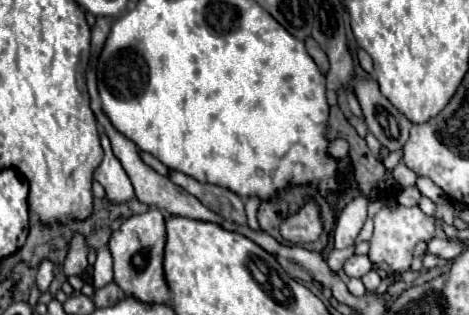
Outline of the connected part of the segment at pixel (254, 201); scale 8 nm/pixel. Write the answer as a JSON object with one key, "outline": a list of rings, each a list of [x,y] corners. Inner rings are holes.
{"outline":[[[251,197],[245,201],[245,211],[247,215],[247,224],[248,226],[257,232],[261,231],[261,228],[257,221],[257,211],[261,204],[259,198]]]}

